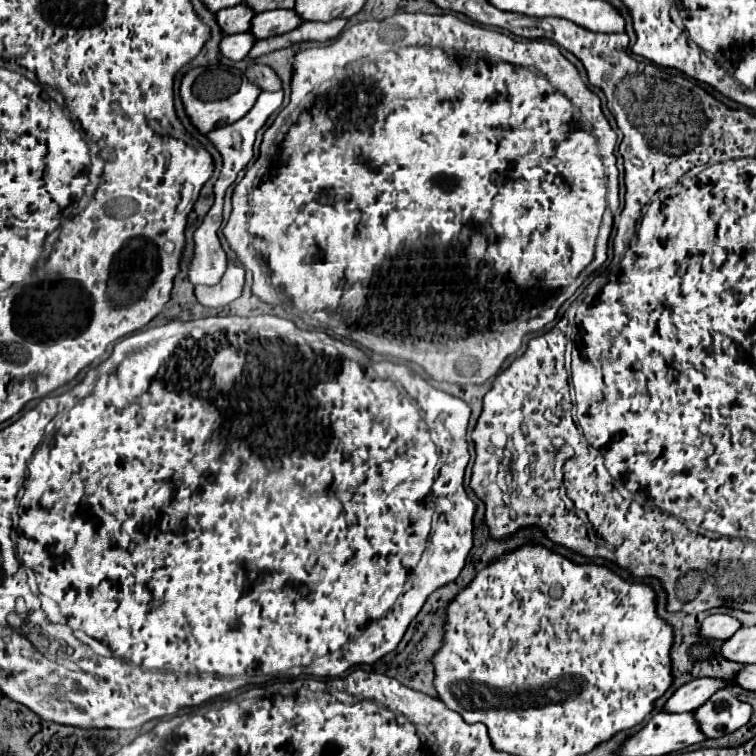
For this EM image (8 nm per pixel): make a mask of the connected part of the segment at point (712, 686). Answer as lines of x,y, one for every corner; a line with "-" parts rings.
694,679
686,685
682,685
662,707
664,713
688,713
698,709
702,703
706,703
716,691
724,689
726,681
724,679

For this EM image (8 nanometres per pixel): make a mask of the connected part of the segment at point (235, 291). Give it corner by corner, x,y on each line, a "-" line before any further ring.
228,265
224,277
216,285
196,285
194,295
204,307
224,307
240,297
244,287
244,267

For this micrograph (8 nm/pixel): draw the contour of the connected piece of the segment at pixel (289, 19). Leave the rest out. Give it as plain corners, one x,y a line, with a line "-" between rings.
292,9
264,11
264,13
258,13
252,17
250,33
254,35
256,41
260,41
266,37
274,37
274,35
282,35
286,31
292,31
300,23
302,23
302,19

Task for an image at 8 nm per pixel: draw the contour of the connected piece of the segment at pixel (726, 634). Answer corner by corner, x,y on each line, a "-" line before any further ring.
716,613
716,615
708,615
708,617
702,621
702,625
700,625
700,637
726,641
726,639
730,639
738,629
740,629
740,623
738,623
734,617

